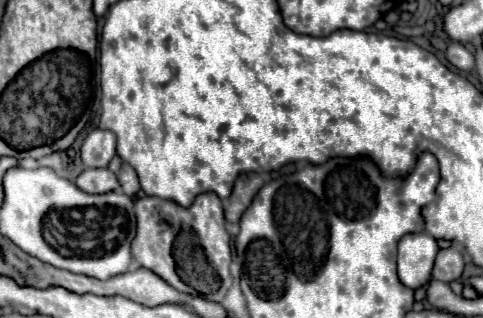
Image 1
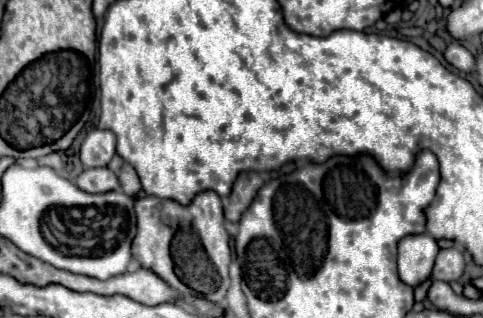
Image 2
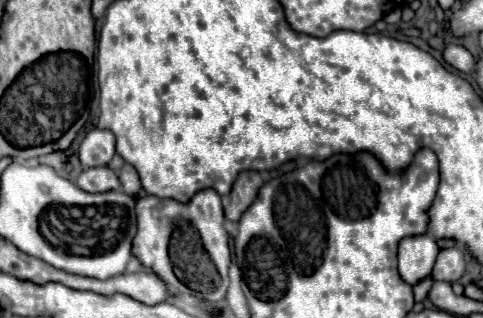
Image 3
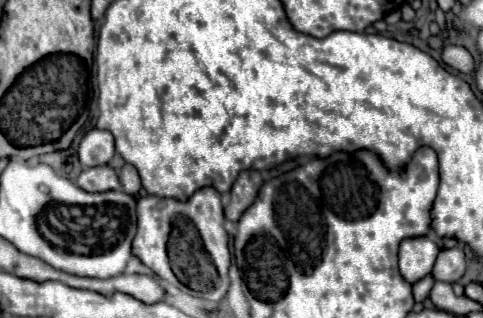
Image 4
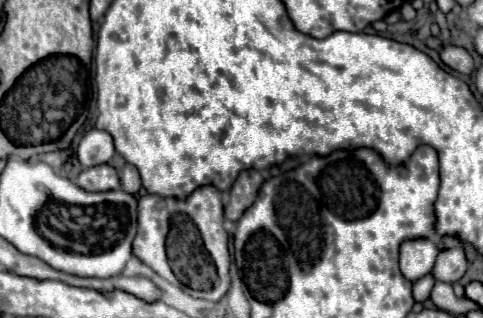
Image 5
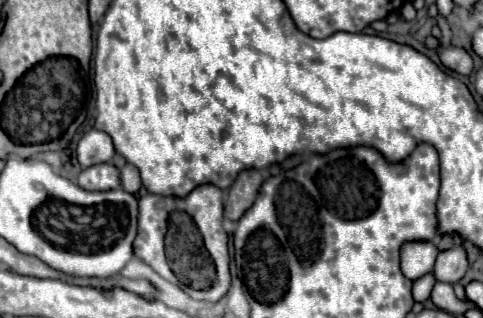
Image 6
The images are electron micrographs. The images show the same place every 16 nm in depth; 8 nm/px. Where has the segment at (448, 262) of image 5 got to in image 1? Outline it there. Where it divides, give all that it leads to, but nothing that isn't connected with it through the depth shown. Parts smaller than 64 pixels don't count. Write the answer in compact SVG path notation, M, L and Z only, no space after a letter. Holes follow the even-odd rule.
M442 248L436 256L436 264L432 270L432 278L434 280L442 280L442 282L452 282L452 280L460 280L464 270L464 260L462 254L456 248Z

